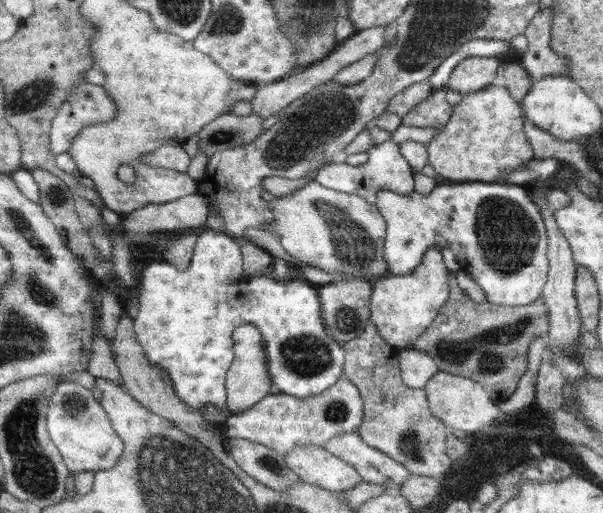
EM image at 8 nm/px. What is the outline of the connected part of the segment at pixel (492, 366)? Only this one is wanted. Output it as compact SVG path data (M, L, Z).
M449 272L449 299L441 306L435 320L422 331L414 341L408 341L406 349L426 352L439 371L462 375L479 382L492 402L497 405L502 399L508 398L518 386L519 380L527 370L527 354L530 341L536 337L545 336L548 332L546 304L538 298L526 306L502 306L485 303L476 303L458 286L454 272Z

